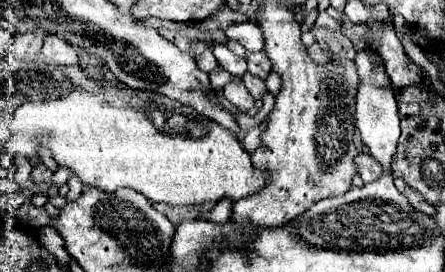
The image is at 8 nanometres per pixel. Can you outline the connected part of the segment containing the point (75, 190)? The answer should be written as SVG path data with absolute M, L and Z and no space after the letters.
M72 176L68 180L67 185L69 187L69 191L66 195L67 201L71 202L73 200L76 200L81 195L81 193L83 191L82 182L76 176Z

